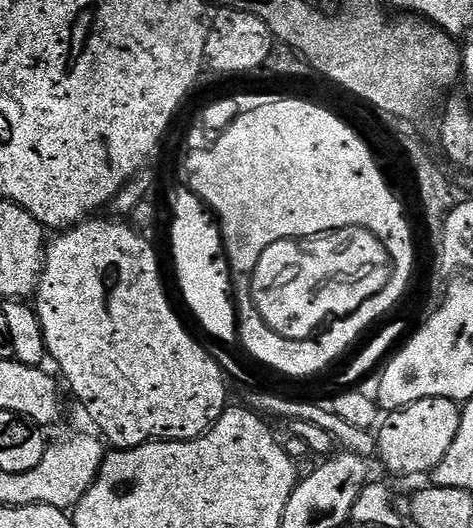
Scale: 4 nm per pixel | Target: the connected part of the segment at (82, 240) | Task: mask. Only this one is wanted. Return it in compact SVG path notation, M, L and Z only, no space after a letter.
M88 219L86 221L80 221L78 225L72 225L70 229L60 232L58 234L59 237L55 242L48 244L45 249L45 256L43 258L43 274L39 277L39 286L34 291L33 294L33 308L35 310L35 314L39 316L39 322L41 323L41 331L45 335L45 347L47 348L48 358L53 362L55 360L55 365L57 368L63 372L62 380L65 382L67 380L67 385L71 388L71 393L76 397L77 400L83 404L83 409L87 412L87 417L91 421L95 421L95 425L100 429L98 432L102 434L105 438L106 444L108 446L114 447L116 450L120 449L136 449L138 445L150 445L156 441L192 441L194 437L202 437L204 433L207 432L208 429L214 425L216 419L223 414L223 410L228 408L229 401L227 401L227 385L223 382L225 380L225 373L223 369L220 368L216 358L214 356L206 353L205 350L202 349L201 346L198 345L197 342L191 338L191 333L186 329L185 326L179 322L179 317L175 314L175 309L171 306L171 301L167 298L167 293L163 290L163 277L159 274L159 257L155 254L155 249L150 245L149 242L146 241L144 234L140 232L140 230L132 227L130 224L124 223L122 225L119 221L95 221L99 219Z

